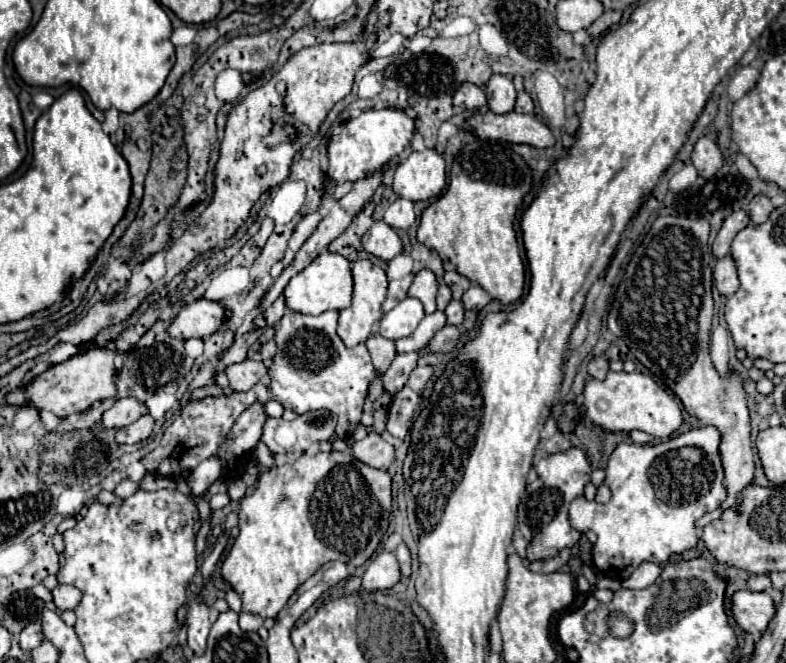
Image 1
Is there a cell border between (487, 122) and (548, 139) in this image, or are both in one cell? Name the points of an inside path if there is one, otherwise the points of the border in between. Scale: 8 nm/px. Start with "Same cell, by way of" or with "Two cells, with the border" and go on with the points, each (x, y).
Same cell, by way of (515, 135)

